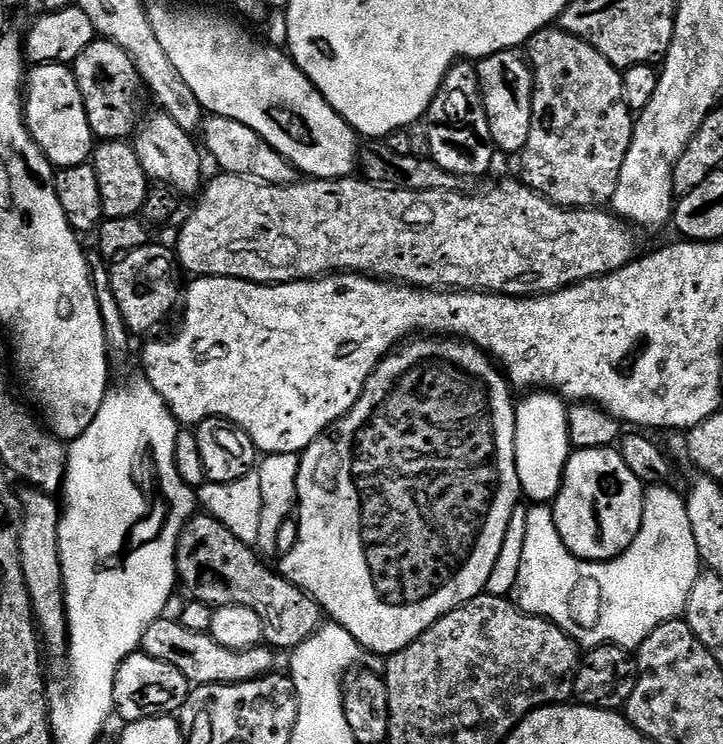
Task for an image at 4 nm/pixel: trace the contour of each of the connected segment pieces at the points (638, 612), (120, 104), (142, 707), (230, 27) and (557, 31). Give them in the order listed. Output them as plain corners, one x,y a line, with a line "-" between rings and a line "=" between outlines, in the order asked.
652,486
644,494
642,526
630,542
630,546
613,560
593,562
580,560
562,542
556,525
556,514
548,506
529,507
524,520
524,545
520,548
520,565
516,568
515,603
523,612
554,622
577,644
591,650
602,644
613,644
625,650
636,650
658,626
681,619
686,610
686,598
690,598
690,586
702,571
698,542
694,542
694,530
690,530
688,506
683,495
679,496
671,486
=
98,38
90,46
86,46
86,50
82,50
82,54
78,57
78,59
76,59
74,71
76,74
76,81
78,82
78,90
82,90
82,102
86,106
86,118
90,122
90,130
92,131
93,137
100,142
105,140
128,140
129,137
137,131
138,121
141,119
139,100
140,92
142,96
142,85
140,83
140,75
138,74
138,70
134,66
132,59
128,57
124,50
118,46
114,46
114,42
110,42
109,40
103,38
=
137,650
126,657
120,669
116,671
114,712
117,717
121,716
121,721
129,724
155,716
171,716
179,713
180,709
184,707
184,703
188,700
189,691
190,685
182,674
182,670
174,670
174,666
170,666
170,662
158,662
158,658
150,658
145,652
=
156,4
148,8
148,17
150,18
150,26
154,26
154,35
158,37
158,43
162,45
162,50
166,50
170,62
174,62
174,70
178,70
178,74
182,74
183,80
186,81
186,86
190,86
190,90
194,90
194,98
198,98
198,102
203,106
205,113
230,118
234,122
242,122
242,126
250,126
250,130
254,130
254,134
258,134
270,147
278,150
278,154
282,154
282,158
290,161
295,166
297,173
303,174
305,177
318,180
343,180
351,177
357,171
358,153
362,144
358,139
356,129
351,128
328,105
326,98
306,78
306,74
294,63
287,51
281,50
279,52
278,49
271,48
268,44
259,44
242,25
235,24
234,21
227,20
226,17
219,16
216,12
203,12
200,8
167,8
164,4
=
549,26
536,32
526,45
528,63
532,66
532,121
530,138
519,153
520,168
524,171
523,183
540,193
560,208
598,208
611,205
626,150
630,150
634,113
624,100
624,78
621,69
602,58
590,42
574,38
559,26

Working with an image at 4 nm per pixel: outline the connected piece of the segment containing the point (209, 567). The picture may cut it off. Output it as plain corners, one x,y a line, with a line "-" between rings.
207,514
193,515
180,531
180,540
176,544
176,574
182,588
189,592
187,595
203,604
211,604
213,609
231,604
250,606
250,610
254,610
254,614
262,618
264,644
273,650
294,650
322,626
320,605
297,584
291,584
279,571
272,569
271,572
266,565
268,564
261,559
253,545
240,541
222,522

